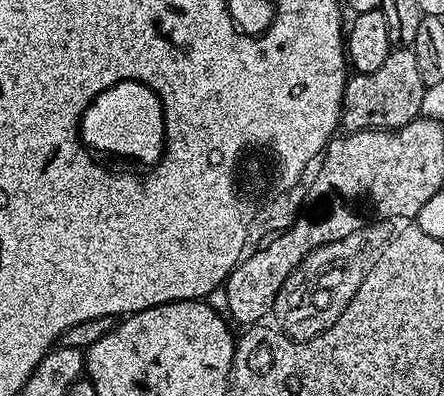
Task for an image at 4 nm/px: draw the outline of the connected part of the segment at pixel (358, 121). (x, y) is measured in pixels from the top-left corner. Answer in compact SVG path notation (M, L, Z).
M393 49L386 63L378 67L378 71L353 72L344 82L343 128L348 133L367 129L400 129L421 116L420 108L425 88L412 50Z

